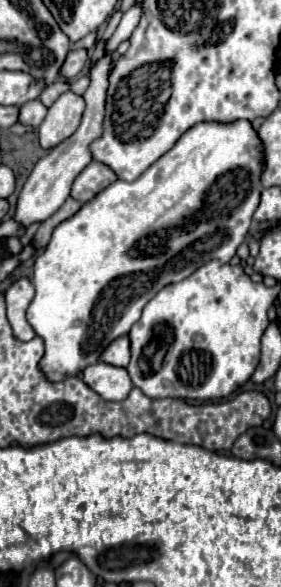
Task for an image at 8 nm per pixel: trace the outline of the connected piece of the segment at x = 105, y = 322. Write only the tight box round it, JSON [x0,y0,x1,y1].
[28,121,262,381]

